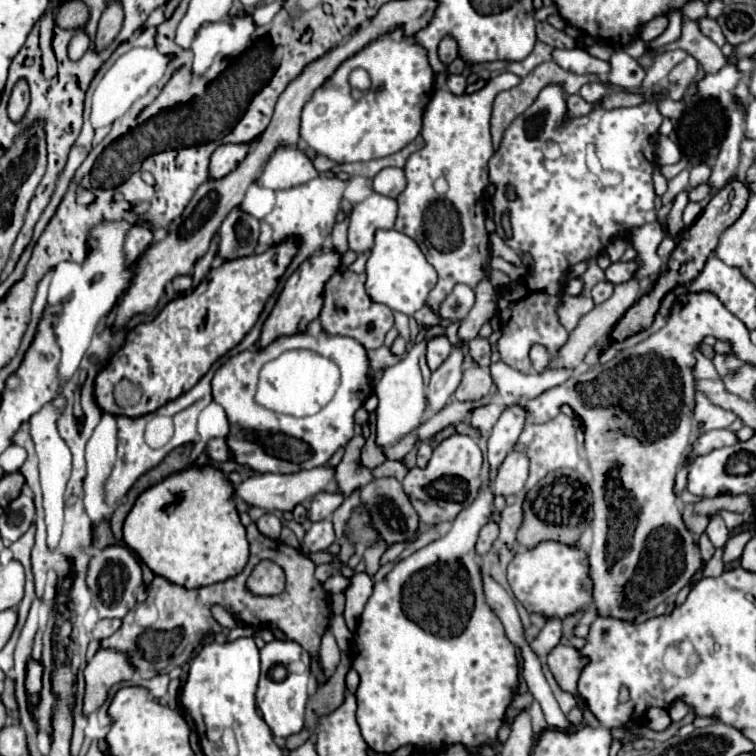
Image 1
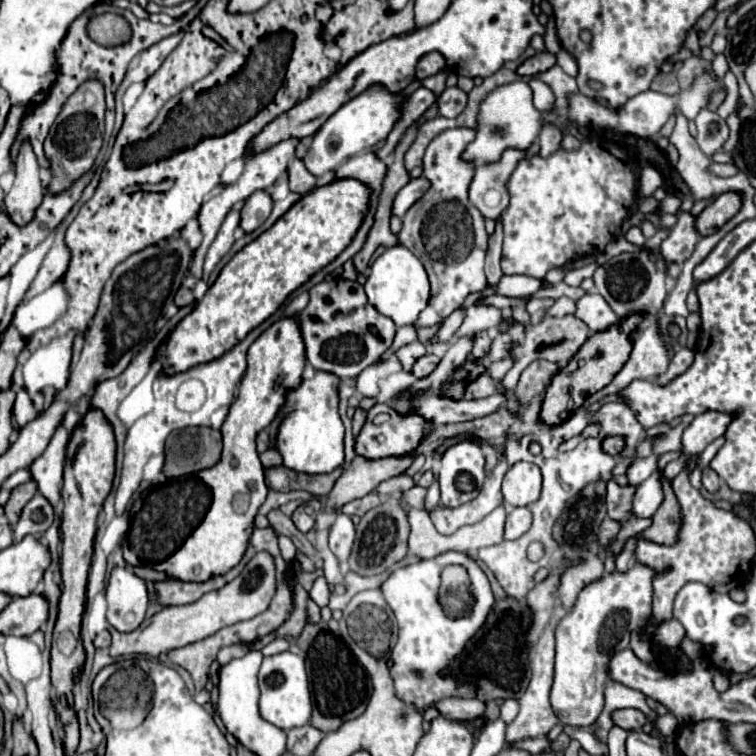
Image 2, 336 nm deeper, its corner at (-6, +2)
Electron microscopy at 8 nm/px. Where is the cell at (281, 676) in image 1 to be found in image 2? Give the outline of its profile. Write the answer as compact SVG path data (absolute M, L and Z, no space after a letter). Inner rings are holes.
M290 651L272 655L272 657L264 657L260 673L258 673L258 683L260 683L260 715L266 721L270 721L272 725L276 725L284 731L306 725L310 721L312 699L310 699L310 685L308 685L308 675L306 675L302 657L298 657L296 653L290 653ZM272 675L276 675L280 679L268 679Z

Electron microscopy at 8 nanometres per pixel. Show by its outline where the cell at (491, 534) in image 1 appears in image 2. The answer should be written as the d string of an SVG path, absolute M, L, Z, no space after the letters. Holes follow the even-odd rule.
M516 507L506 517L506 539L518 539L522 537L532 525L532 513L528 507Z

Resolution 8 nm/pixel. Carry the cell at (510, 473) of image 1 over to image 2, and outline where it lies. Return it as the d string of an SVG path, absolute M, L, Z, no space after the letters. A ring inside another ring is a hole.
M526 461L512 465L502 483L504 501L514 507L534 503L540 497L540 491L542 491L542 473L538 465Z

